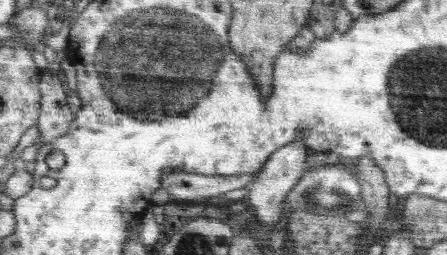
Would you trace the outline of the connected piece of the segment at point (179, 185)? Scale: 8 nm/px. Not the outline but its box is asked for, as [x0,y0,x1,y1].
[164,171,261,199]

